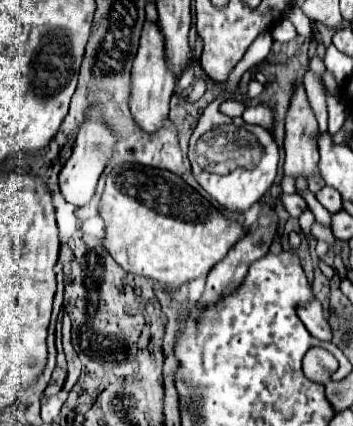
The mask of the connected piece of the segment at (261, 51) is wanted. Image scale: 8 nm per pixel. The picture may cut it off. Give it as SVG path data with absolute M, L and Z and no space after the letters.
M265 33L265 37L259 37L259 41L255 41L255 45L251 45L251 49L247 51L247 57L243 57L243 61L239 63L239 67L235 67L235 81L241 79L241 75L251 69L253 65L261 63L269 51L271 51L271 45L273 45L273 39L271 39L271 33Z

